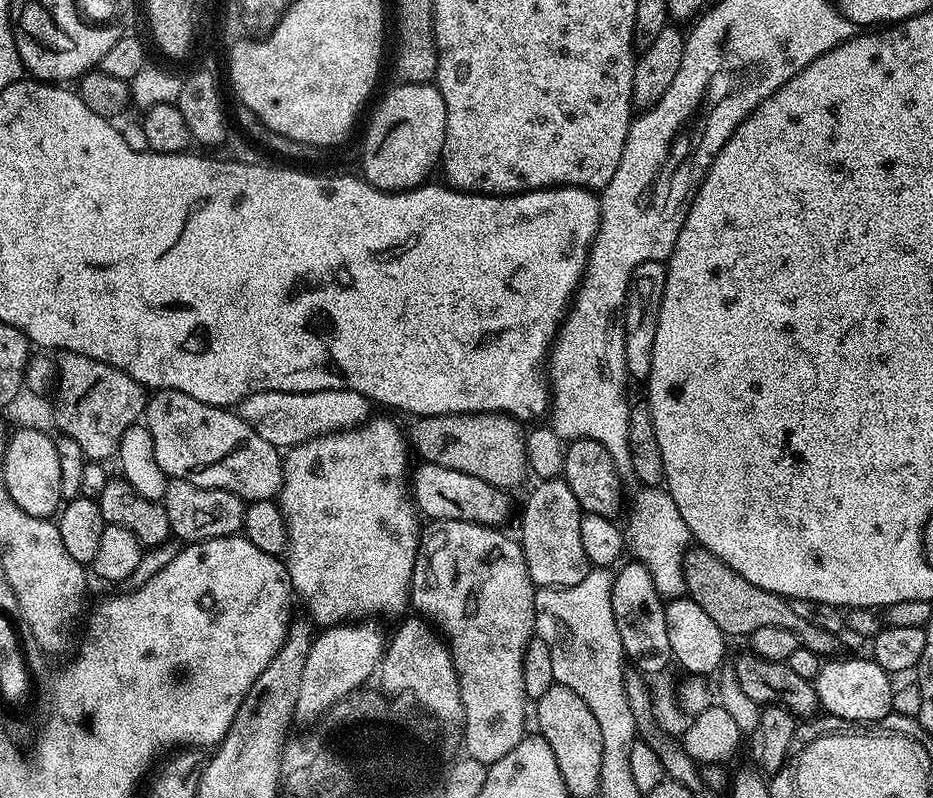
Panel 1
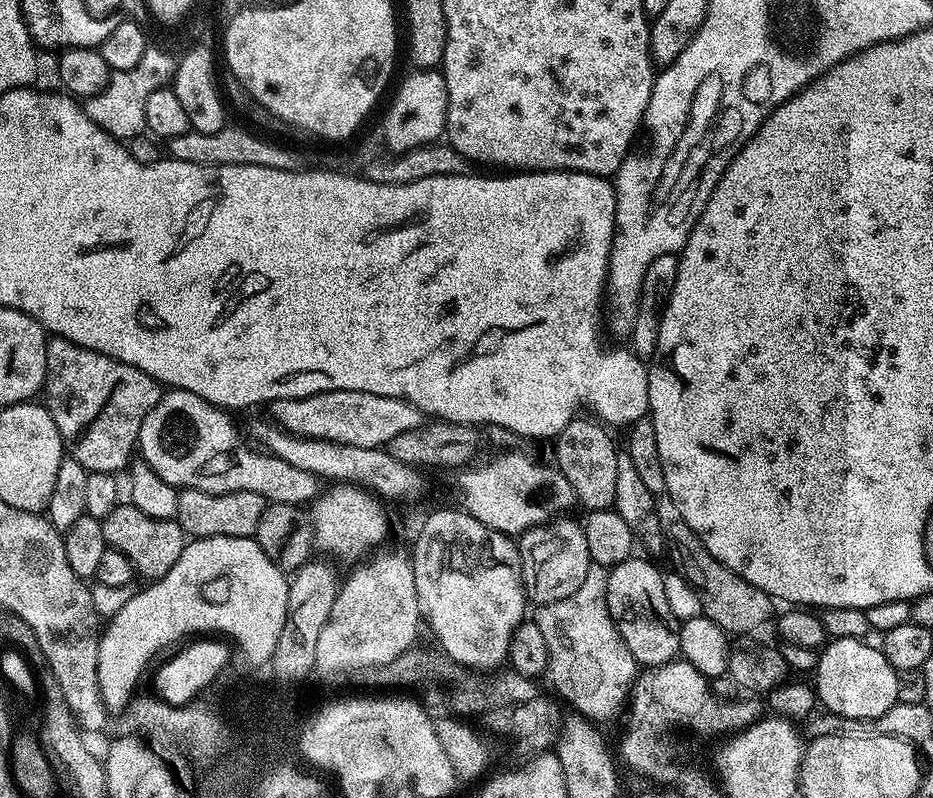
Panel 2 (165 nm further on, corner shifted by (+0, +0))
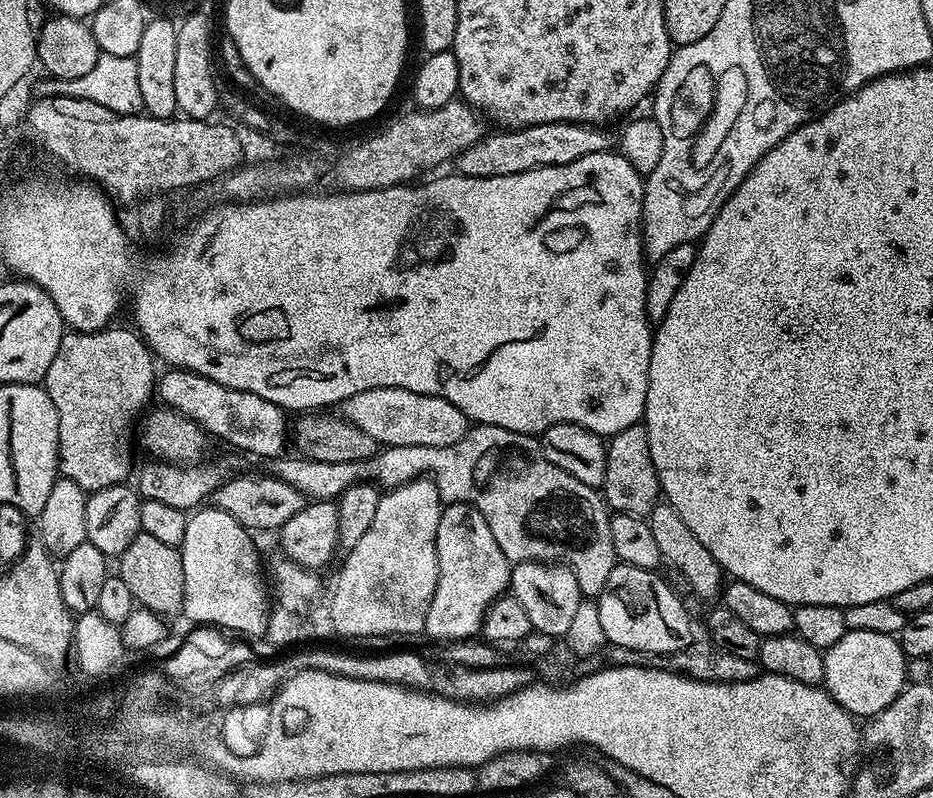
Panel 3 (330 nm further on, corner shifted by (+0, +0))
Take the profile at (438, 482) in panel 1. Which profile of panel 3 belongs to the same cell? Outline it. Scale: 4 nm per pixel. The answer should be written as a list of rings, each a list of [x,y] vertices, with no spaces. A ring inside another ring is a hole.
[[[169,367],[167,371],[158,380],[158,396],[164,399],[161,401],[167,407],[201,424],[211,437],[226,440],[252,456],[276,458],[283,453],[280,451],[284,443],[288,444],[290,440],[290,420],[288,422],[284,417],[287,416],[285,409],[274,402],[266,402],[266,398],[258,398],[258,394],[222,386],[202,374],[188,372],[185,368]]]

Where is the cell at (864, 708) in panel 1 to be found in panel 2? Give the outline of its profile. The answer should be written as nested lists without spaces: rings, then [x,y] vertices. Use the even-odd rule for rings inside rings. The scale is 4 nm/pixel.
[[[842,638],[825,643],[819,653],[814,669],[814,687],[819,703],[827,711],[838,714],[842,718],[851,720],[878,720],[890,706],[898,702],[898,673],[895,668],[886,662],[883,651],[872,644],[868,644],[867,639],[855,640],[854,638]]]

